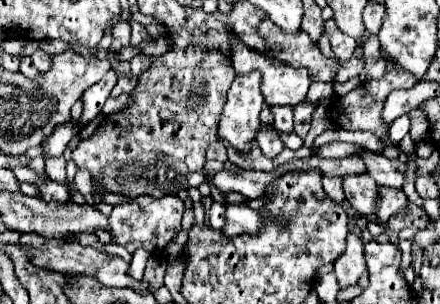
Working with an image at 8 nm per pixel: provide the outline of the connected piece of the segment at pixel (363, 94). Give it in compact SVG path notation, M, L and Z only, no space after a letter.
M396 66L394 70L386 72L384 78L380 80L370 80L366 86L358 86L354 88L352 92L348 92L346 96L342 96L342 100L338 100L338 120L344 120L344 122L338 122L340 128L344 130L368 130L372 134L376 134L378 138L382 136L388 136L390 132L390 124L382 124L382 108L384 108L384 100L386 96L392 92L392 90L398 90L398 88L412 88L418 80L406 72L404 68Z

